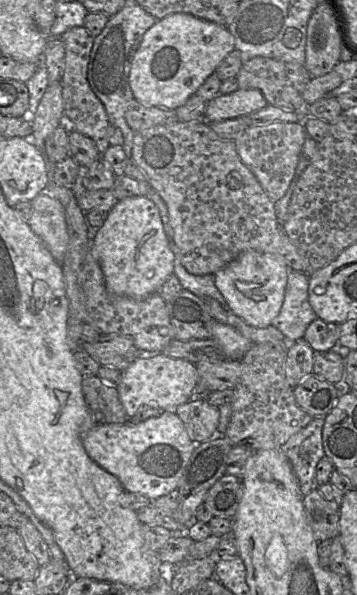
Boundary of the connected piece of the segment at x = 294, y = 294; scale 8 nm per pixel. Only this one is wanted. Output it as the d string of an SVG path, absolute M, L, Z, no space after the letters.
M293 269L289 270L288 280L285 289L284 302L280 313L272 321L275 326L285 336L287 342L295 342L302 339L309 324L318 316L311 307L308 298L309 274Z

